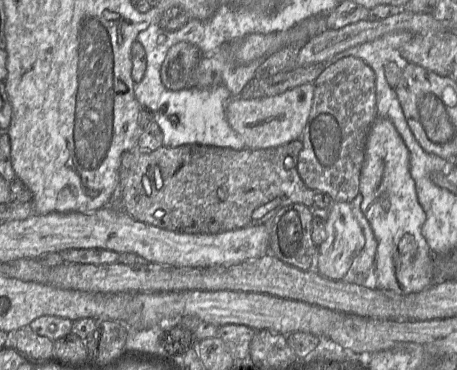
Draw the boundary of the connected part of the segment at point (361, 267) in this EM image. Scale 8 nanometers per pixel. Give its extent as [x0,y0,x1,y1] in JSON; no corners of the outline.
[343,192,377,287]

